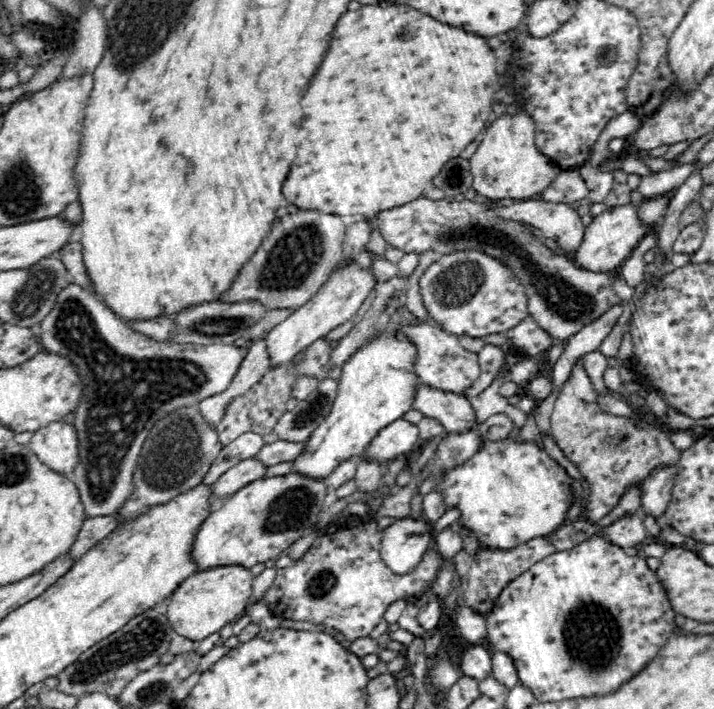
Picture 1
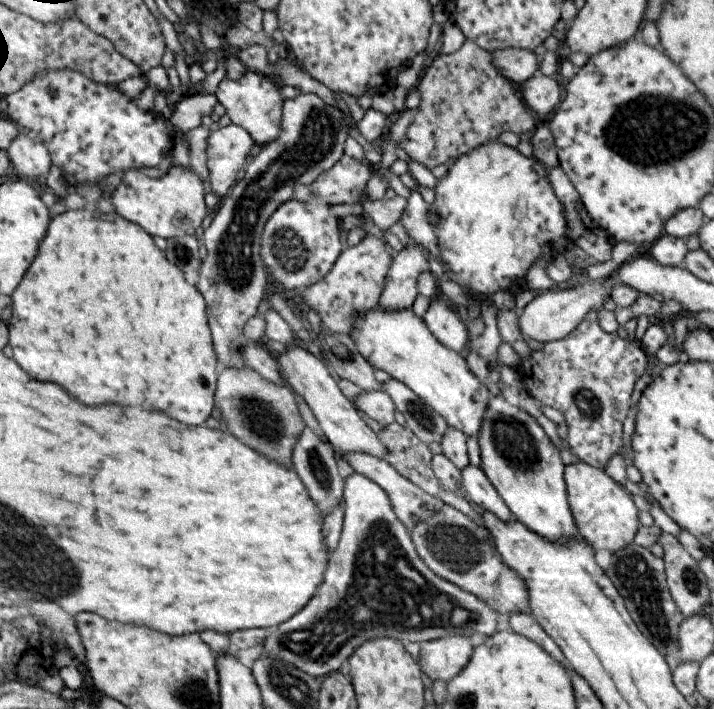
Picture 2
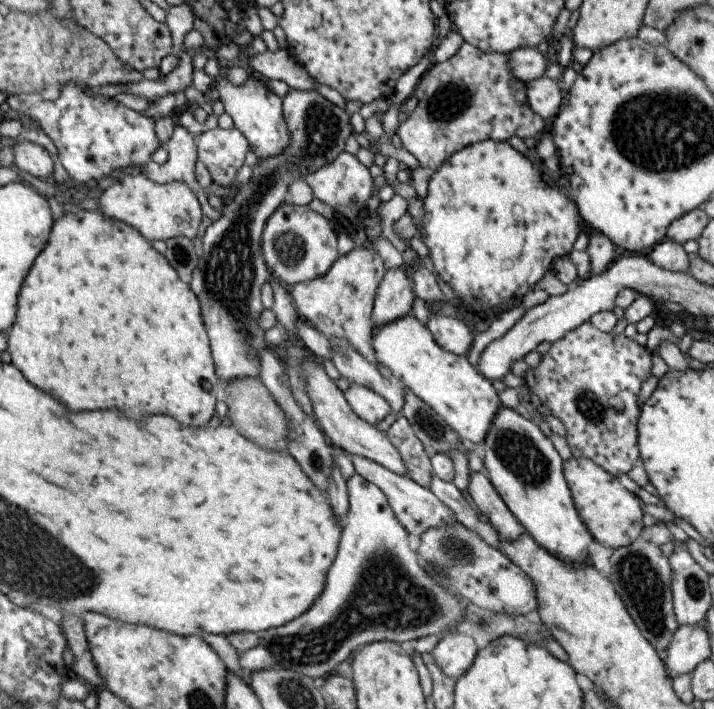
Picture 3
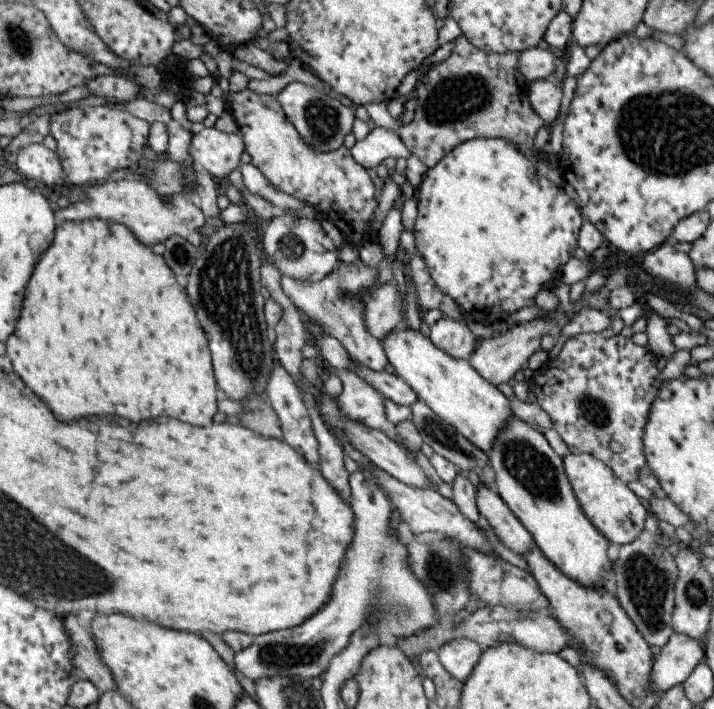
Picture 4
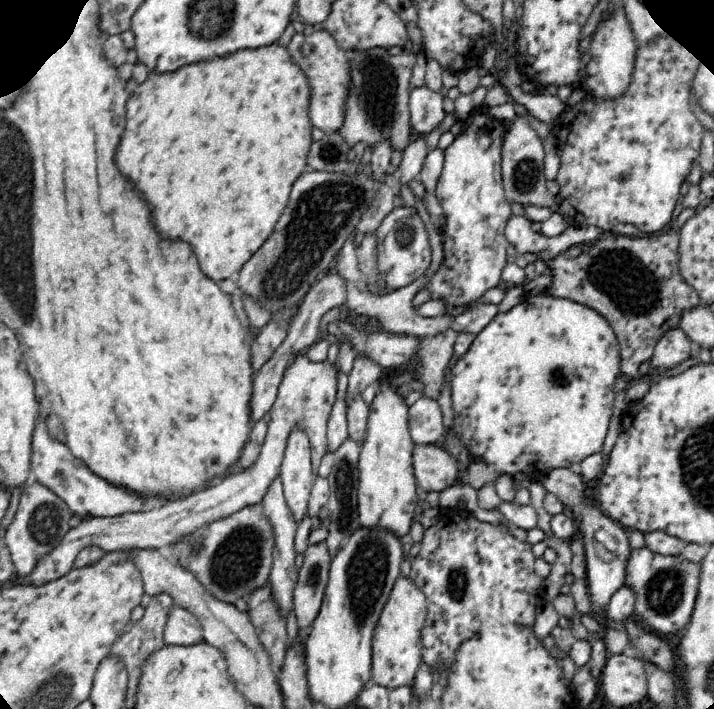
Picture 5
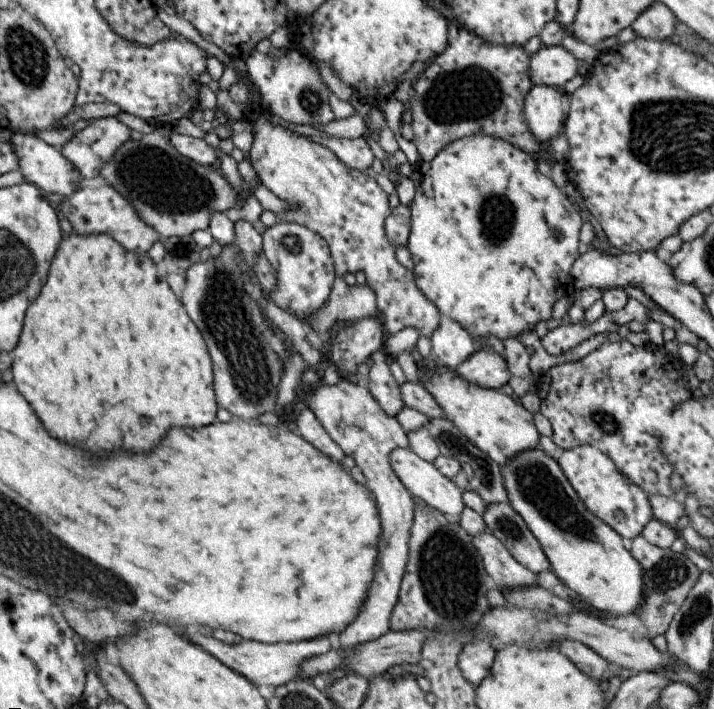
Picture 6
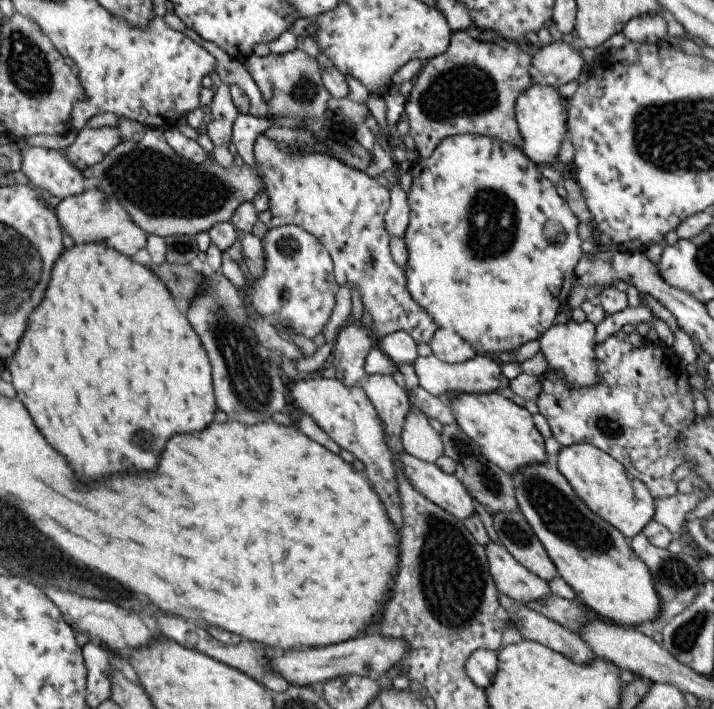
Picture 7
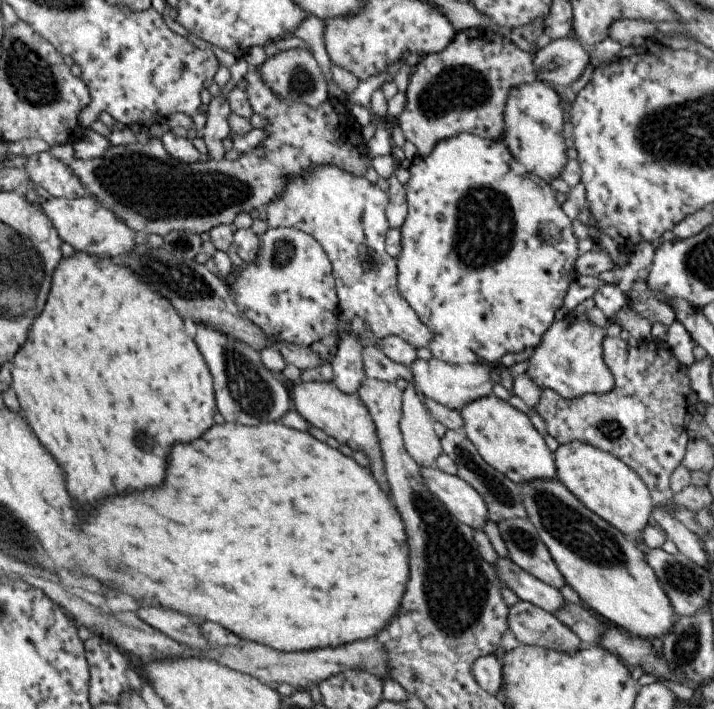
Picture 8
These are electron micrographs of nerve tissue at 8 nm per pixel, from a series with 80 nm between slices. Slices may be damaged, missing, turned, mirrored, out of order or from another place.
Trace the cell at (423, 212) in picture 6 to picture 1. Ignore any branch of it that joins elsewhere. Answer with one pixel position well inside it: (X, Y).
(509, 491)

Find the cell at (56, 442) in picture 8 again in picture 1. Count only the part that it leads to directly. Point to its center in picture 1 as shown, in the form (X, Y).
(397, 93)

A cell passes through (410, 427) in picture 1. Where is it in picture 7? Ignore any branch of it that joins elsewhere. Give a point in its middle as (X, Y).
(448, 347)

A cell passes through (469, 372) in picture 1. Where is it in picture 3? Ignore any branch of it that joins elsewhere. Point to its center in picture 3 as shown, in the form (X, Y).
(339, 304)

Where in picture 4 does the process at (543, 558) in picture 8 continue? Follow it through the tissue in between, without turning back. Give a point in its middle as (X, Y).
(503, 524)

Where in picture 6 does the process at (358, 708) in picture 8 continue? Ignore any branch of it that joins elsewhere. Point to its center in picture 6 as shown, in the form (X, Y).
(349, 693)

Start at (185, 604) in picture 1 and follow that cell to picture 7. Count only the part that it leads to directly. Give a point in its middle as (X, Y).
(608, 489)

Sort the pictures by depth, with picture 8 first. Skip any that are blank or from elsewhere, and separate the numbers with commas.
8, 7, 6, 5, 4, 3, 2, 1

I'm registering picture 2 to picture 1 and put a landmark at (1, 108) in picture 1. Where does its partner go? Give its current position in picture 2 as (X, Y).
(98, 702)

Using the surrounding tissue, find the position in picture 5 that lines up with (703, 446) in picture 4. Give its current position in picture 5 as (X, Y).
(496, 684)

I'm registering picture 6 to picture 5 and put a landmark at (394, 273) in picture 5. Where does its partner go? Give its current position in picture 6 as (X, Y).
(315, 276)

